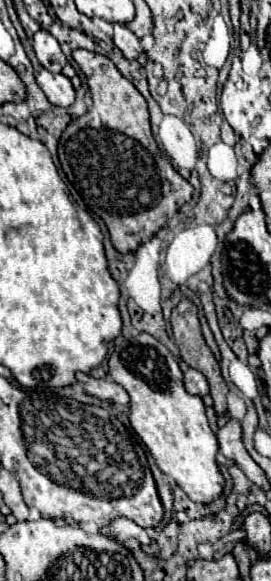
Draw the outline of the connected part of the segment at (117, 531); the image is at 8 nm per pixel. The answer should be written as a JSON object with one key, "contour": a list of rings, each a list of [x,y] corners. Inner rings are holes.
{"contour":[[[122,516],[120,518],[114,518],[108,528],[110,528],[110,536],[116,538],[118,542],[124,542],[128,538],[136,538],[142,546],[150,544],[150,538],[148,538],[146,530],[140,528],[136,522],[128,520],[128,518],[122,518]]]}

